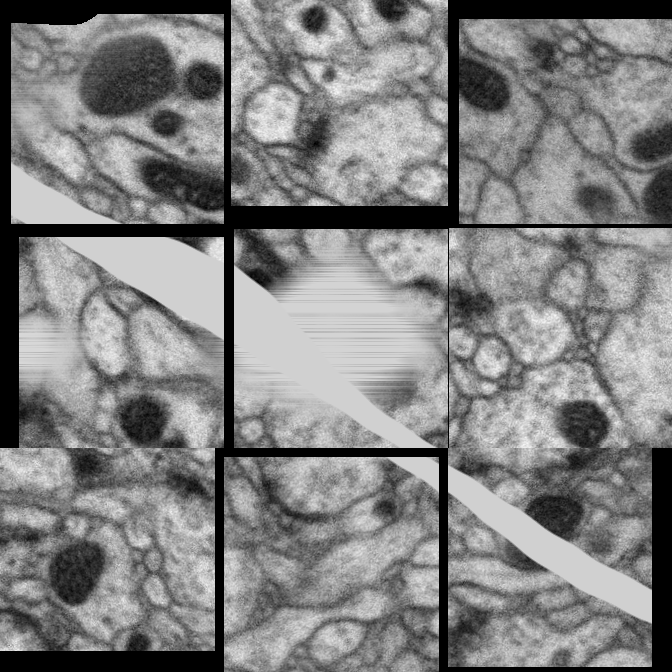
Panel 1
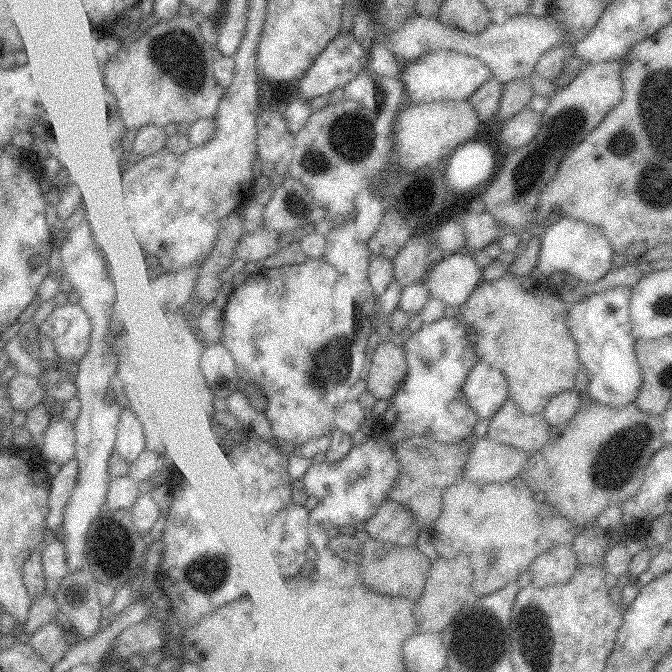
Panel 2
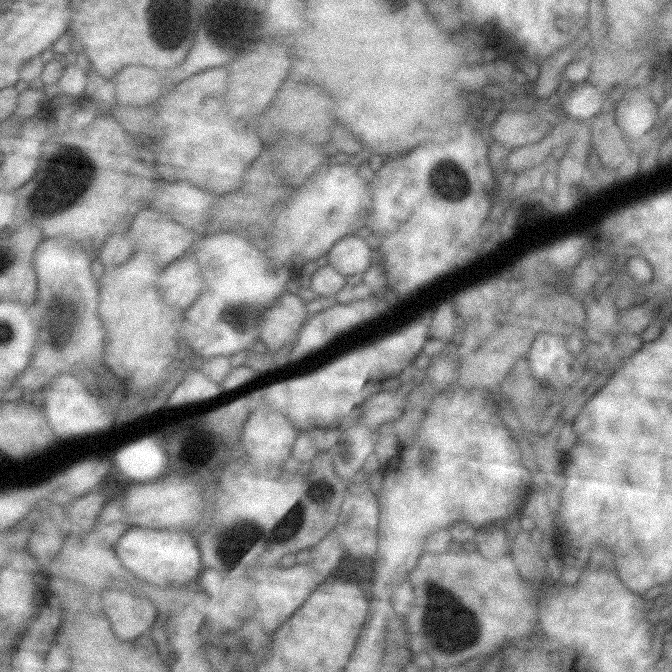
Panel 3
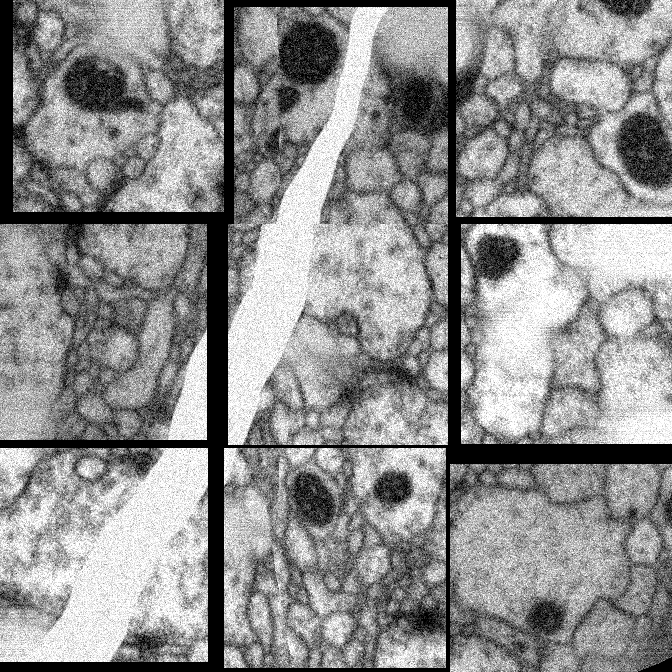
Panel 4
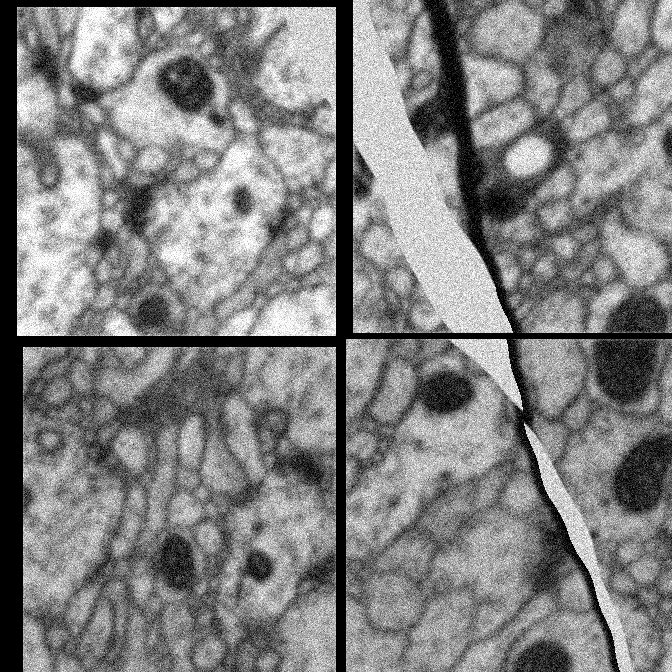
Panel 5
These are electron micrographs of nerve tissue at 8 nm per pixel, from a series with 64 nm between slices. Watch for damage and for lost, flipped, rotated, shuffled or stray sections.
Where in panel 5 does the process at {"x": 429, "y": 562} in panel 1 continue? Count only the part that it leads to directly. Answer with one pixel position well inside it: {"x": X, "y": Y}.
{"x": 192, "y": 433}

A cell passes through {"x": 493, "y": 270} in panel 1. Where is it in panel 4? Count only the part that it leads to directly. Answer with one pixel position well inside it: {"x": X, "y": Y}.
{"x": 576, "y": 347}

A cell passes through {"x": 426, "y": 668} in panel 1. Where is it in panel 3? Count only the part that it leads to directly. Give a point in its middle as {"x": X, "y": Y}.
{"x": 601, "y": 313}

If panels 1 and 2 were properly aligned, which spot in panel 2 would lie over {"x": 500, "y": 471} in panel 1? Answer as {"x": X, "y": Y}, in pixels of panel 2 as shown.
{"x": 164, "y": 506}

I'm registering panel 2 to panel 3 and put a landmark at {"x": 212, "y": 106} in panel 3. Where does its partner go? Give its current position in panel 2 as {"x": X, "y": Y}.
{"x": 487, "y": 557}

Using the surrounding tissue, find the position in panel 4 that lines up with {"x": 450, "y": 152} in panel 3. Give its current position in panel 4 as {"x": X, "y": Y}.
{"x": 407, "y": 508}

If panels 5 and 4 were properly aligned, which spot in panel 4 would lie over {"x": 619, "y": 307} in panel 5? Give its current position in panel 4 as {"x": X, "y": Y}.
{"x": 612, "y": 128}

